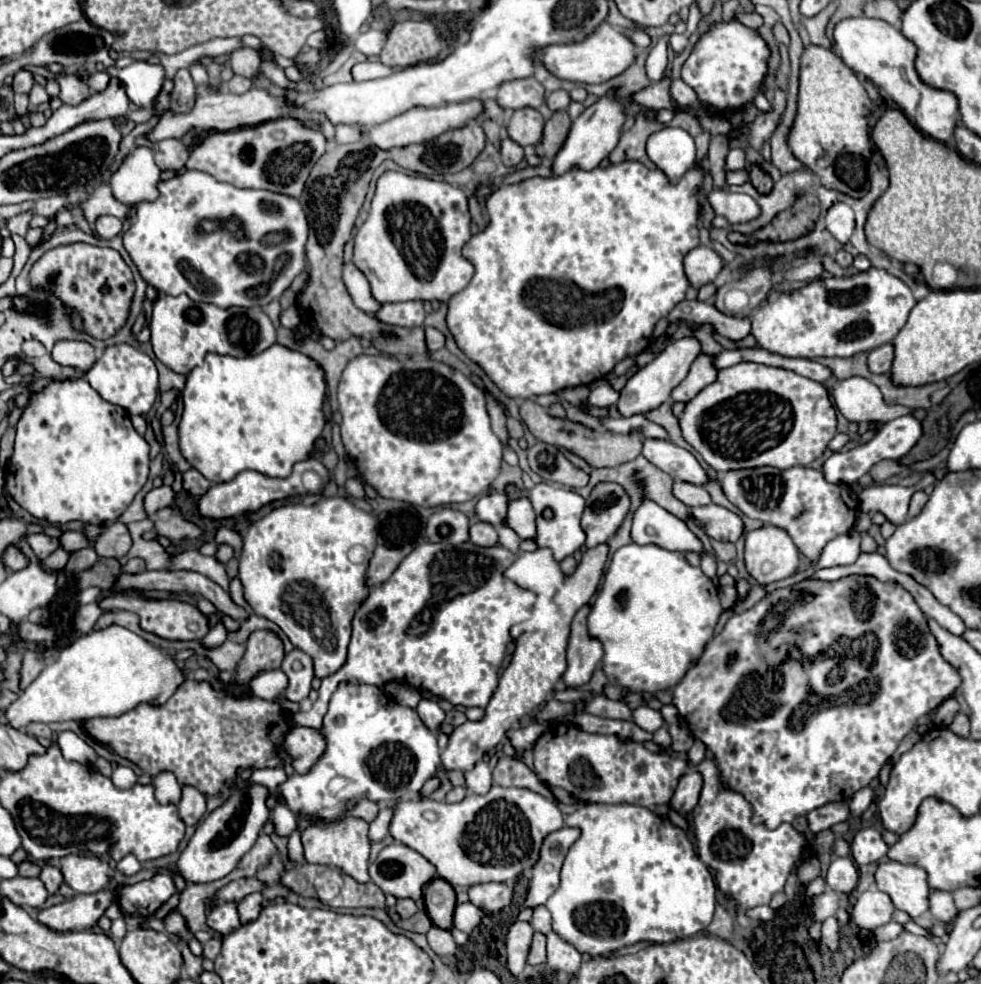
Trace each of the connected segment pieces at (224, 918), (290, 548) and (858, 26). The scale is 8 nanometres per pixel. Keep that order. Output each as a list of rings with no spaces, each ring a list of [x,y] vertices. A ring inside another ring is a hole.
[[[225,903],[225,905],[217,905],[217,907],[209,909],[207,911],[207,925],[221,935],[235,931],[241,925],[235,903]]]
[[[335,495],[335,497],[325,497],[325,499],[321,499],[321,501],[315,503],[315,505],[283,505],[283,507],[277,507],[277,509],[273,509],[269,515],[261,517],[259,521],[255,521],[255,523],[247,529],[247,533],[243,535],[243,549],[241,549],[241,555],[239,555],[239,581],[241,581],[243,589],[245,589],[245,599],[247,599],[247,603],[251,605],[253,613],[257,613],[257,615],[261,615],[261,617],[267,617],[267,619],[271,619],[273,623],[277,623],[277,625],[285,631],[285,635],[291,639],[291,643],[293,643],[297,649],[301,649],[301,651],[305,651],[305,653],[309,653],[309,655],[313,657],[315,677],[319,677],[319,679],[325,679],[327,675],[333,675],[333,673],[339,671],[339,667],[343,667],[343,663],[347,661],[347,647],[349,647],[349,637],[351,637],[353,611],[355,611],[355,607],[367,597],[367,591],[369,591],[369,589],[365,587],[365,573],[367,573],[368,564],[375,549],[375,539],[377,539],[379,535],[378,526],[378,521],[373,515],[365,513],[363,509],[357,509],[349,499]],[[358,548],[363,548],[368,552],[363,556],[364,560],[361,562],[361,565],[351,563],[348,557],[351,549],[357,550]]]
[[[849,17],[835,25],[833,41],[843,63],[851,71],[863,73],[869,81],[873,81],[873,85],[891,95],[899,109],[919,127],[919,131],[941,143],[953,141],[955,125],[959,121],[957,97],[949,91],[933,89],[919,79],[913,65],[917,47],[899,29],[895,29],[883,19]]]

